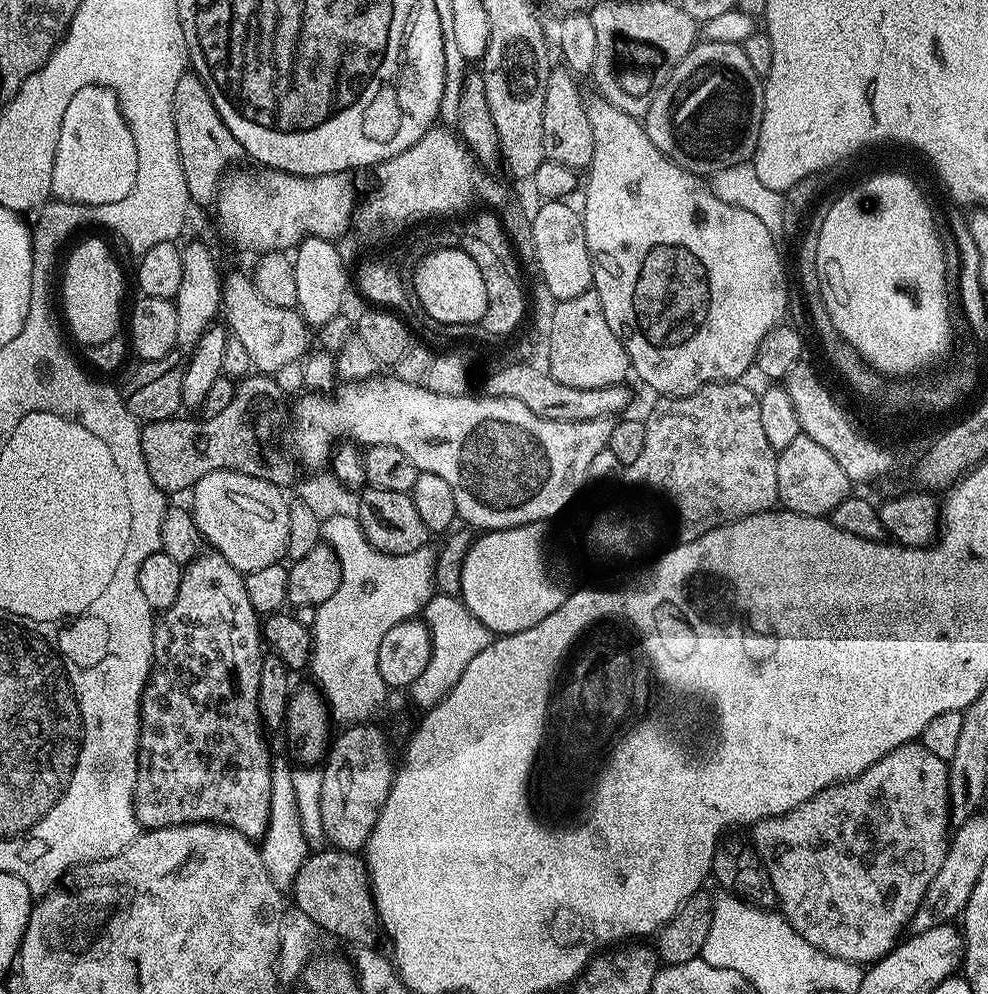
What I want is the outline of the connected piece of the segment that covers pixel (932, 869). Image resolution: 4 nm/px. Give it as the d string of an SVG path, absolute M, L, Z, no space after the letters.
M919 742L903 744L890 750L890 754L886 754L886 758L874 762L874 766L870 766L852 780L822 790L814 798L802 802L802 806L798 806L786 814L758 821L751 825L750 832L752 832L751 843L760 856L764 869L770 874L770 882L776 891L779 911L789 926L798 934L802 934L802 938L806 938L806 942L810 942L810 946L814 946L834 958L842 958L861 966L871 965L875 961L881 960L890 949L896 947L902 936L900 931L911 925L912 915L916 913L922 902L922 894L926 894L926 886L930 886L930 882L934 882L934 874L938 874L938 869L942 866L942 858L946 858L948 853L950 839L948 765L942 758L930 754L930 750L923 748Z

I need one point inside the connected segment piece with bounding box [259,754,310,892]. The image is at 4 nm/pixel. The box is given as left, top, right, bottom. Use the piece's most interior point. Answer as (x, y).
(283, 848)

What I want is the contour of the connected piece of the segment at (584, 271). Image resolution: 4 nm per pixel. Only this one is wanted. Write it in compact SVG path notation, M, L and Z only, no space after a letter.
M550 200L541 203L536 216L531 217L532 243L530 251L536 255L536 264L540 267L540 276L553 296L559 302L578 298L578 294L589 291L593 287L592 259L586 246L586 230L581 213L576 212L568 202Z

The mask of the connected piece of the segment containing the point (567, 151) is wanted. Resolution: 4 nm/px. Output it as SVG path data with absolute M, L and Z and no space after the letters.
M563 66L549 71L546 102L542 102L542 142L547 159L562 162L567 168L584 170L594 158L594 130L590 130L586 99L576 83L577 77Z

